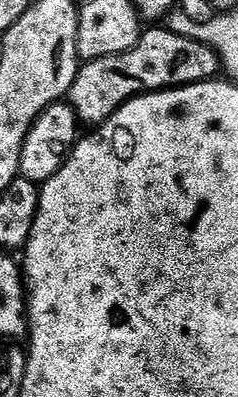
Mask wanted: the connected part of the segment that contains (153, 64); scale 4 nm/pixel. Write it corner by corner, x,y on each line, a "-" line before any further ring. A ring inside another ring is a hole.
147,28
140,33
139,42
129,52
121,52
117,56
105,56
92,62
83,62
79,75
73,80
69,95
70,106
75,110
75,117
84,127
98,128
108,122
129,100
141,94
154,94
157,90
173,90
177,86
188,86
198,82
209,82
218,79
221,74
219,54
212,46
201,44
189,36
181,36
166,28

